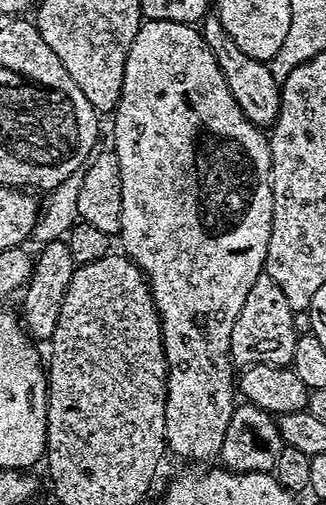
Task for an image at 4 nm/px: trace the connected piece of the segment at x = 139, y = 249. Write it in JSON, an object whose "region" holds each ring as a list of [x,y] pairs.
{"region":[[[145,20],[141,24],[138,35],[134,35],[134,43],[130,43],[130,51],[126,55],[126,63],[124,64],[124,78],[122,79],[122,91],[120,98],[114,110],[114,118],[116,122],[112,125],[112,141],[114,152],[120,170],[122,171],[122,223],[118,240],[121,241],[123,252],[131,259],[138,268],[144,270],[144,276],[148,278],[148,286],[152,292],[152,298],[156,304],[156,310],[160,316],[160,326],[162,327],[162,343],[164,344],[164,354],[166,355],[166,363],[168,364],[168,398],[166,399],[166,449],[169,454],[177,453],[180,457],[185,457],[188,461],[212,461],[215,462],[220,456],[220,448],[222,447],[222,439],[226,439],[226,427],[230,427],[230,415],[234,415],[238,404],[237,398],[234,396],[234,373],[232,377],[232,369],[234,370],[234,362],[232,359],[232,348],[230,347],[230,335],[234,331],[234,323],[238,319],[238,311],[242,311],[242,303],[246,303],[246,295],[250,292],[250,287],[254,287],[254,279],[258,279],[264,273],[264,260],[266,259],[266,251],[270,247],[270,231],[272,230],[272,160],[270,159],[270,151],[268,150],[269,138],[262,134],[261,126],[250,123],[250,119],[246,119],[246,115],[242,115],[242,107],[238,107],[238,103],[234,99],[234,95],[230,95],[230,87],[226,83],[226,79],[222,75],[222,71],[218,67],[218,63],[214,59],[214,55],[210,51],[210,47],[204,42],[204,34],[199,28],[191,25],[183,25],[182,23],[170,23],[169,21],[150,21]]]}

